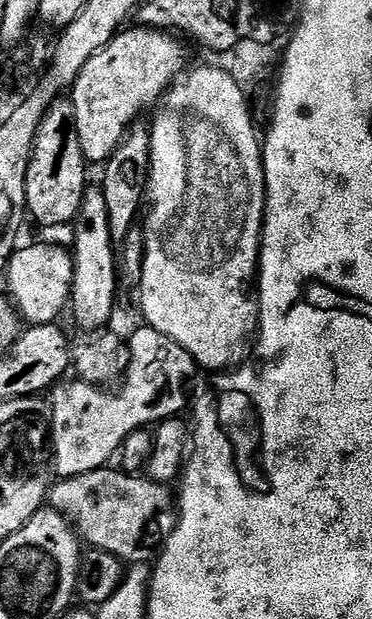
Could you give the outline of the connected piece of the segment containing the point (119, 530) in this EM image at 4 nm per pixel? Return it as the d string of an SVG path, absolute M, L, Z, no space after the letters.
M119 468L86 472L82 476L65 478L57 483L48 492L51 509L64 515L71 522L72 529L89 547L113 553L124 564L153 561L154 554L148 551L144 537L148 534L148 525L171 502L173 505L173 491L171 494L168 491L171 489L165 483L153 482L147 476L126 474Z

